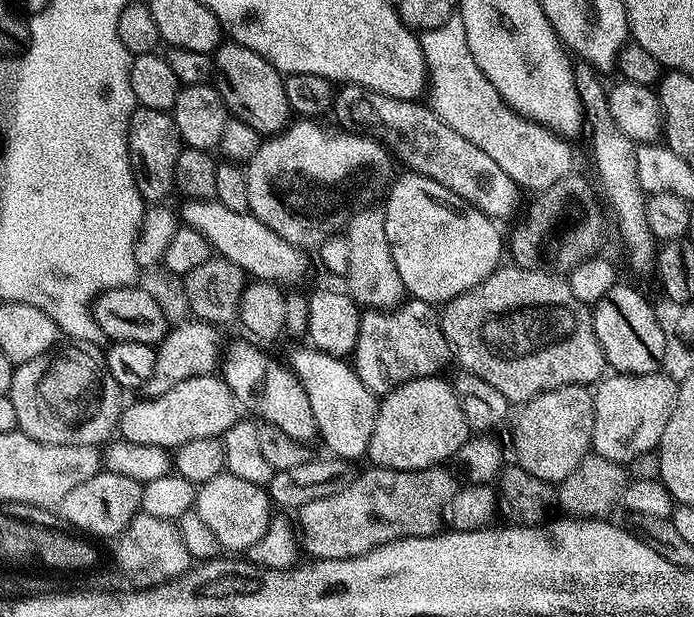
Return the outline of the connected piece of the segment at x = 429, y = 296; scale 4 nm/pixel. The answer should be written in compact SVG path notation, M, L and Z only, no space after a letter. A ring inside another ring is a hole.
M404 174L401 180L400 177L393 179L392 187L386 193L387 200L388 205L382 208L386 238L390 242L394 266L398 266L398 274L409 297L424 300L433 306L443 306L447 300L478 286L491 272L501 267L500 252L502 256L506 244L502 236L500 240L497 221L458 198L458 194L446 190L446 186L425 176Z

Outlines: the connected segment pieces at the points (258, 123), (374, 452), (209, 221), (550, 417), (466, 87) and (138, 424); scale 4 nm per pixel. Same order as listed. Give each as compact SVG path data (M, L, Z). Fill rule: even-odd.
M224 42L212 56L212 67L214 87L235 119L254 126L264 138L288 127L293 110L286 102L284 76L262 54L254 54L254 50L235 42Z
M421 374L393 392L383 393L366 456L373 465L399 472L435 468L451 461L469 439L468 419L455 387L436 376Z
M188 200L178 208L178 216L187 227L198 233L214 249L215 255L234 262L249 277L269 282L292 280L300 272L301 249L287 244L274 230L270 230L253 216L251 211L226 210L218 201Z
M571 384L549 392L539 392L533 400L523 405L517 411L520 412L517 416L515 413L511 425L518 467L553 486L567 478L582 462L582 458L593 451L594 400L591 387Z
M458 16L445 26L423 33L420 45L429 73L432 111L462 138L485 151L519 189L539 194L571 173L571 143L511 108L474 61L466 41L465 23Z
M219 375L199 376L198 378L186 378L186 382L178 382L174 390L166 390L166 394L151 398L140 398L137 404L132 404L120 413L118 432L123 439L130 442L140 442L146 446L158 446L175 450L181 448L186 442L194 442L194 438L223 437L230 426L238 419L238 405L236 395L230 390L230 386Z

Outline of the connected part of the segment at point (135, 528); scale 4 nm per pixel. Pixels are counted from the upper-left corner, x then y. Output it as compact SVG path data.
M140 512L128 523L126 530L120 533L118 543L116 560L120 563L121 570L128 575L128 580L132 583L129 585L136 590L157 588L169 580L178 580L194 564L190 550L186 550L186 545L182 542L179 527L173 521L154 518L145 512Z

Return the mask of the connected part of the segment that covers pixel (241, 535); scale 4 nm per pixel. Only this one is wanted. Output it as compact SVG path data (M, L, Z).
M227 471L197 487L194 510L218 537L221 549L228 551L229 548L232 554L247 553L248 548L254 546L262 534L266 534L266 526L274 515L274 505L268 497L267 487L246 482Z

